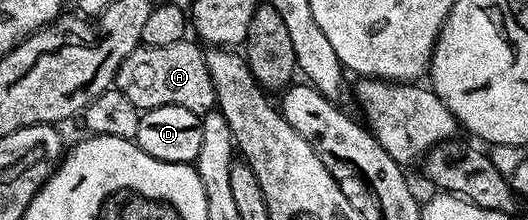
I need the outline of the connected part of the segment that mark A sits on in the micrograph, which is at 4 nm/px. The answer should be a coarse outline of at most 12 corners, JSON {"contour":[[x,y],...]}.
{"contour":[[185,38],[138,45],[115,89],[140,112],[201,116],[217,98],[205,51]]}

